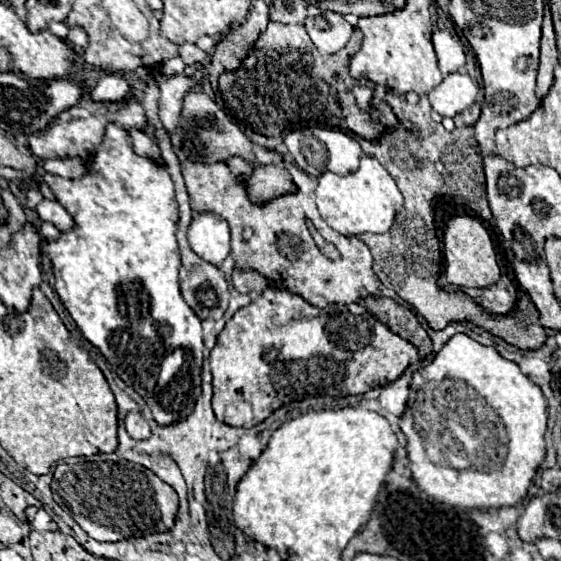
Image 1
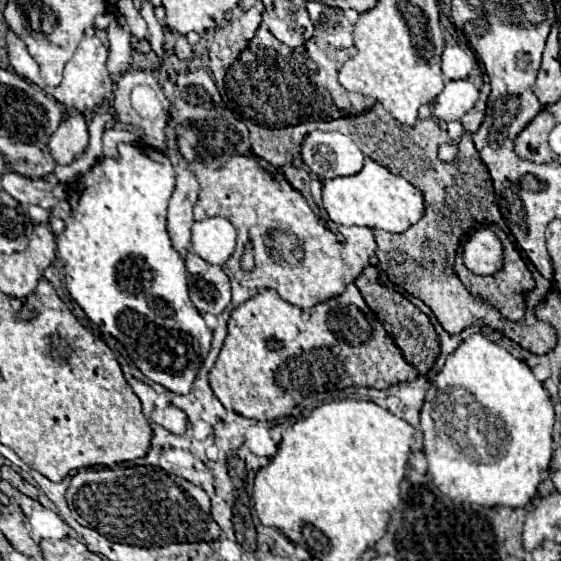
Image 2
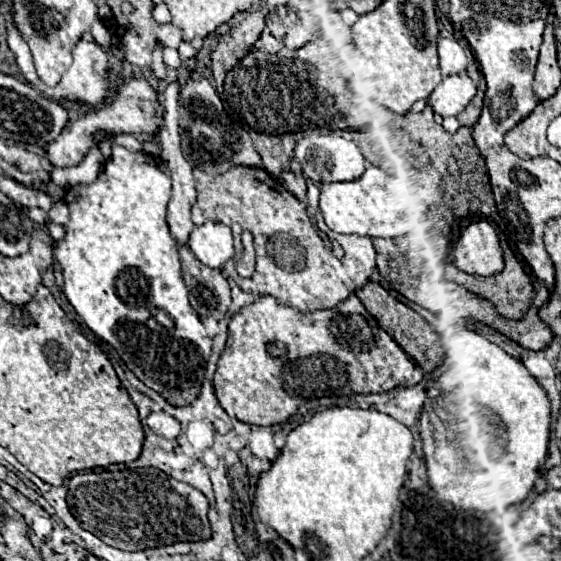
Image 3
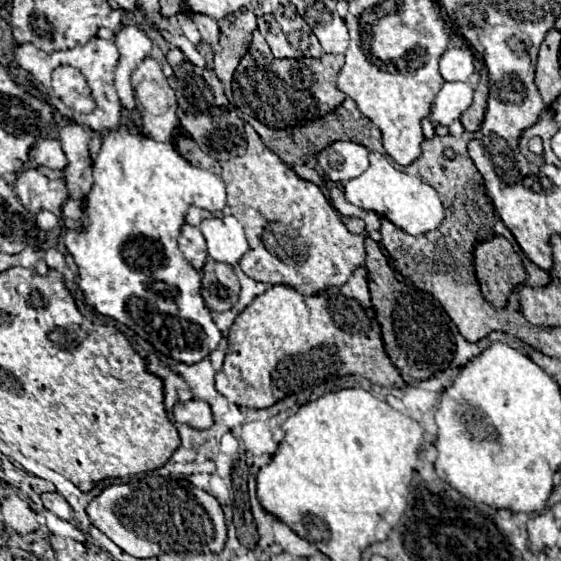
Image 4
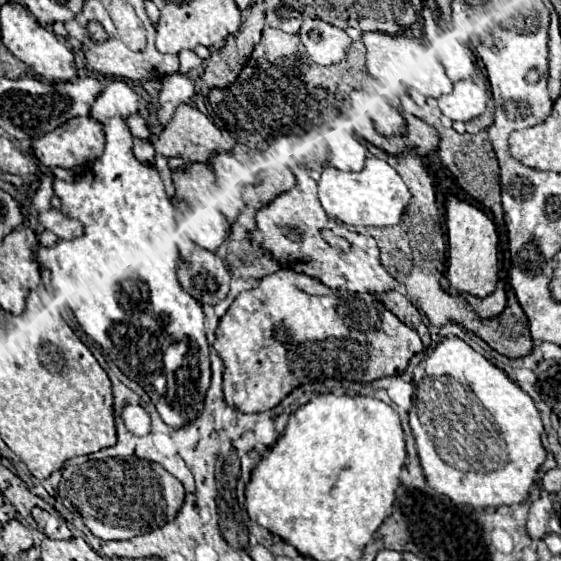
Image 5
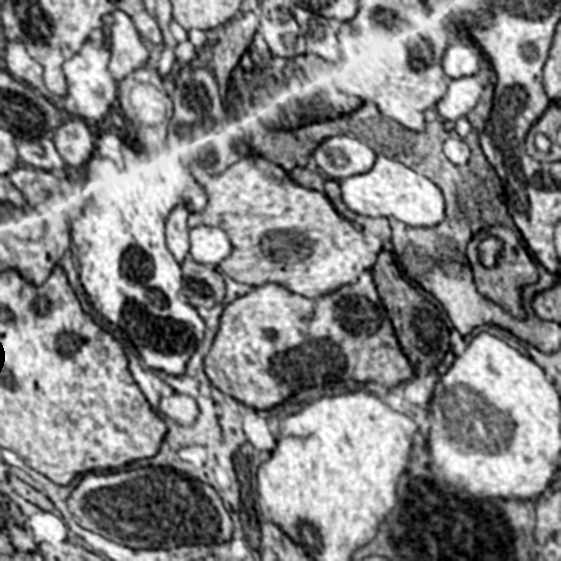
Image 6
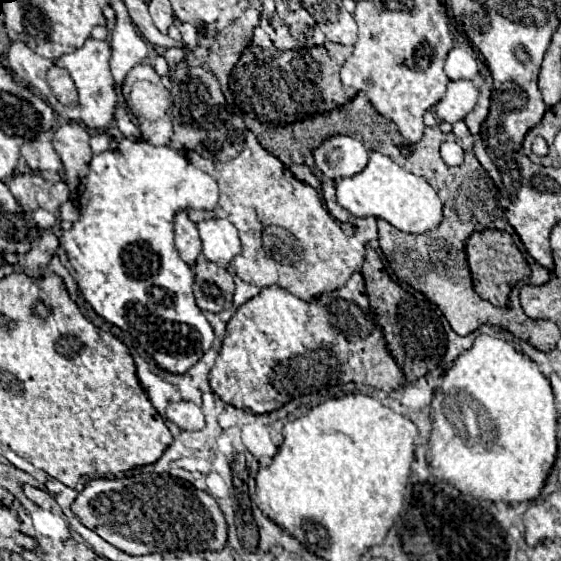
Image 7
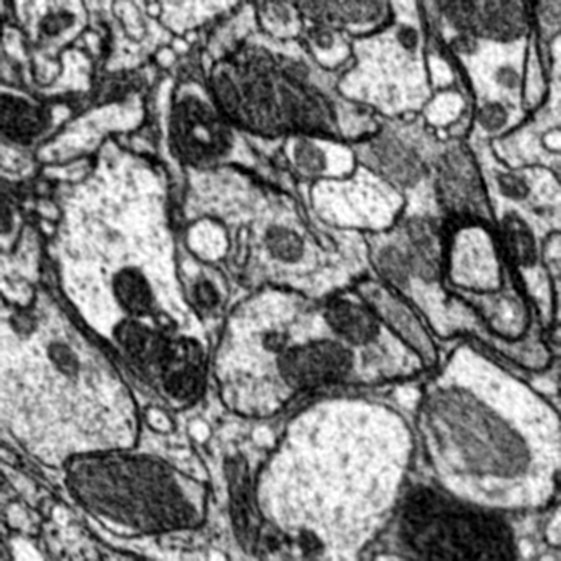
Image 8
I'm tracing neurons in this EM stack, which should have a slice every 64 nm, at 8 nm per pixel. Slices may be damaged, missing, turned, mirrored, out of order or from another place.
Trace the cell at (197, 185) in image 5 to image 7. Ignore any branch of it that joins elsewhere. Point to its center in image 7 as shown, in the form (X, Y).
(307, 252)

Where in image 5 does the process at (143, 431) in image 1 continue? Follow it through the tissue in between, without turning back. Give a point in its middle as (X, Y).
(138, 421)

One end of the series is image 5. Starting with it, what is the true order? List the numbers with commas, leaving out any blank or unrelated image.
5, 1, 8, 3, 2, 6, 7, 4

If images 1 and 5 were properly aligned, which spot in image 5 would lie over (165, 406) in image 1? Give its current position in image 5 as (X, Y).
(171, 395)

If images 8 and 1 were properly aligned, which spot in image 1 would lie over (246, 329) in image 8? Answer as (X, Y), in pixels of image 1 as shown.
(245, 336)

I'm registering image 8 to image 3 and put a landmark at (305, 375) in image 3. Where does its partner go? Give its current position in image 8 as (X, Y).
(304, 361)

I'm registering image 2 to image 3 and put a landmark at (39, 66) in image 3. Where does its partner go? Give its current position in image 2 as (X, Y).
(37, 61)

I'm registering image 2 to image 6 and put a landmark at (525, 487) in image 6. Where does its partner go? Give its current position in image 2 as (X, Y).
(514, 493)

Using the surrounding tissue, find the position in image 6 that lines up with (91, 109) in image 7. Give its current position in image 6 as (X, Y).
(92, 110)

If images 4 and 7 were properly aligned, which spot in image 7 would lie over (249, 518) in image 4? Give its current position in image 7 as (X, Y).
(251, 520)

